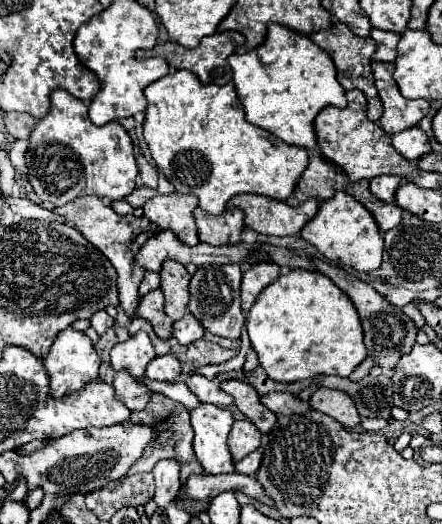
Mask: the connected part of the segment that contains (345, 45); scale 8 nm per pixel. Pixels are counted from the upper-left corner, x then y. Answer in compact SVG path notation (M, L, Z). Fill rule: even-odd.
M333 23L331 29L313 33L311 39L333 59L335 69L337 69L337 79L343 85L343 89L361 89L365 93L367 103L369 103L369 107L367 107L369 121L379 121L379 117L383 113L383 105L377 95L375 79L371 73L371 55L375 53L375 41L371 41L371 37L367 37L367 39L355 37L351 31L347 31L347 27L343 23Z

